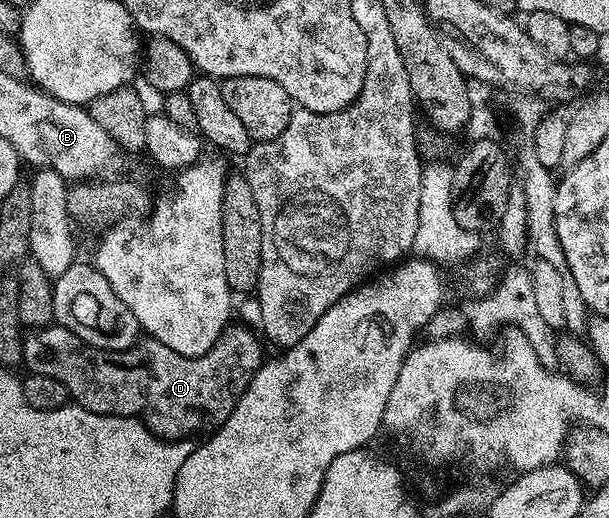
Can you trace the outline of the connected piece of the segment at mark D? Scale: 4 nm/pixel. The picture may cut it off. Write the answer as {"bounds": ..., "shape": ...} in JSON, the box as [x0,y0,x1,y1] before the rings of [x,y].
{"bounds":[22,324,262,440],"shape":[[[50,324],[33,328],[24,335],[22,344],[23,366],[28,373],[39,376],[51,376],[51,380],[59,380],[63,388],[67,388],[72,401],[78,406],[87,408],[96,414],[125,414],[127,416],[143,416],[143,421],[158,438],[166,440],[189,440],[192,434],[204,435],[216,431],[231,416],[237,402],[248,388],[253,374],[261,367],[262,339],[252,334],[245,324],[230,324],[215,340],[215,344],[207,353],[198,358],[179,356],[179,352],[171,352],[167,344],[159,344],[159,340],[145,336],[126,350],[100,350],[88,346],[75,332],[65,326]]]}

